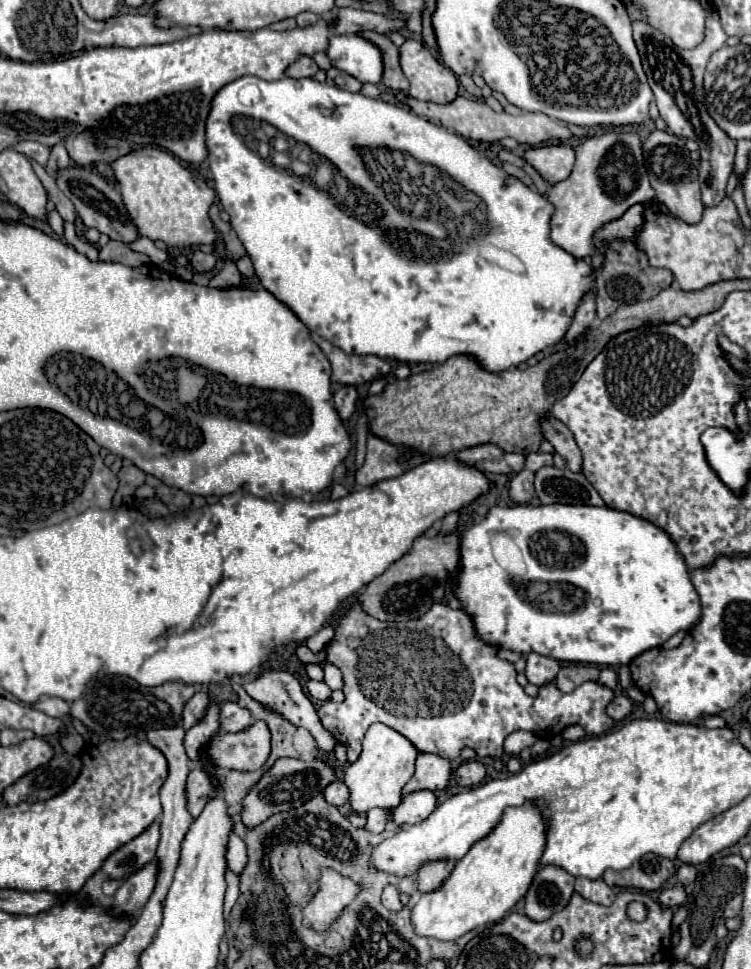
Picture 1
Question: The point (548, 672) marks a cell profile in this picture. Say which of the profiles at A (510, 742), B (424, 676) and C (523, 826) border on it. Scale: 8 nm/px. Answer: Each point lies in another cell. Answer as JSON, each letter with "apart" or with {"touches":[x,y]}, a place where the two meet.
{"A":"apart","B":{"touches":[547,682]},"C":"apart"}

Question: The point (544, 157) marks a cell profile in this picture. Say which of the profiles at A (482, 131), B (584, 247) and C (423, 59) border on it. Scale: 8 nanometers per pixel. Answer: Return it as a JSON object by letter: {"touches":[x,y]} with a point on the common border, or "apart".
{"A":{"touches":[534,145]},"B":{"touches":[572,168]},"C":"apart"}

